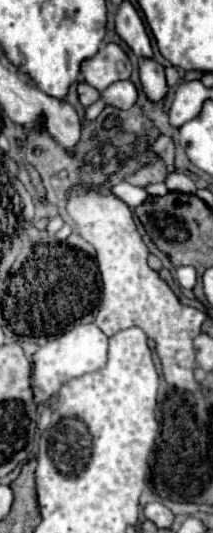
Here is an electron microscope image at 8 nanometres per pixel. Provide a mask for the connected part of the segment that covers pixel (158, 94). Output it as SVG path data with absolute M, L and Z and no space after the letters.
M143 59L139 67L139 77L141 77L141 87L143 93L151 103L159 103L167 95L167 81L165 81L165 71L163 67L153 61L153 59Z

